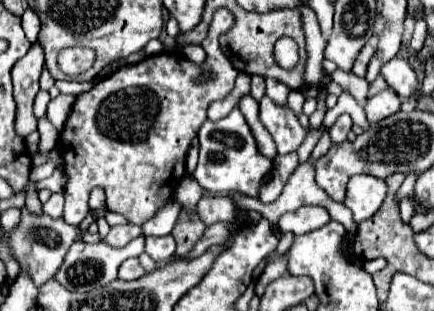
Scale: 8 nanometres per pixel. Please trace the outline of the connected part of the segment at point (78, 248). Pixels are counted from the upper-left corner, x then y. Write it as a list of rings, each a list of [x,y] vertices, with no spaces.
[[[140,235],[138,239],[132,239],[126,247],[122,249],[116,249],[116,247],[110,247],[106,245],[104,241],[96,243],[96,245],[90,245],[90,243],[84,243],[84,241],[76,241],[70,251],[66,253],[66,259],[62,263],[62,267],[56,271],[54,279],[64,285],[68,291],[94,291],[94,289],[100,289],[104,285],[108,285],[110,281],[114,281],[118,277],[118,267],[124,259],[128,257],[138,257],[142,251],[144,251],[144,235]]]

